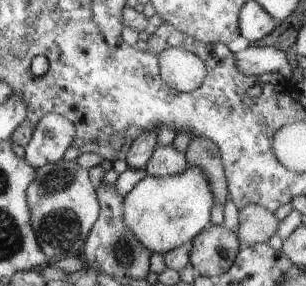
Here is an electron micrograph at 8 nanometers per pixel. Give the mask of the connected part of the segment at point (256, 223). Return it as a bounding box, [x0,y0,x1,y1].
[237,204,279,246]

